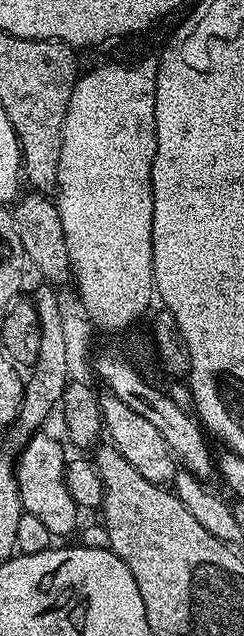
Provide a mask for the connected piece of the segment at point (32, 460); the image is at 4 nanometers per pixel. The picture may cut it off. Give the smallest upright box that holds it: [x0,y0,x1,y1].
[16,433,78,537]

